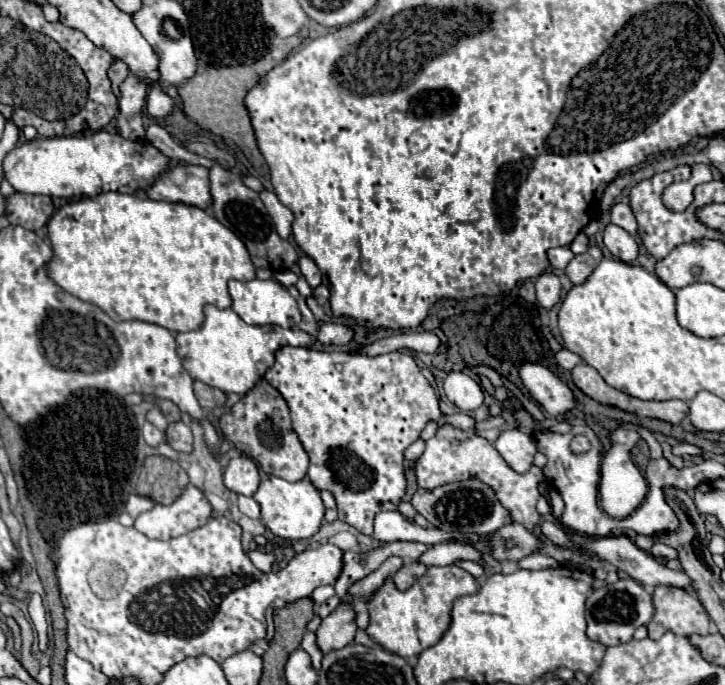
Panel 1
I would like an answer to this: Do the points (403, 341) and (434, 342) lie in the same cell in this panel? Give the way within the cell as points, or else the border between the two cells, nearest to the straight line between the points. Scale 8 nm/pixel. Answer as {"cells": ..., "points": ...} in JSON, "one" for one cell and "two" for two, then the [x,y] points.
{"cells":"one","points":[[419,340]]}

